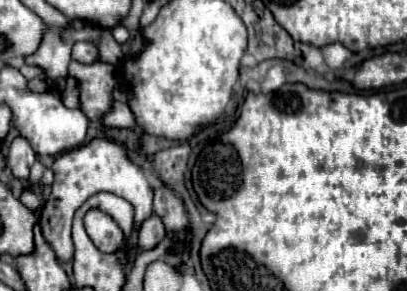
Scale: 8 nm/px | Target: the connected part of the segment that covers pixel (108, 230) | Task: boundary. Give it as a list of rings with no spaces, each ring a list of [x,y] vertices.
[[[91,209],[85,215],[85,229],[87,229],[91,241],[105,253],[117,251],[125,243],[123,233],[117,227],[117,223],[107,213],[103,213],[99,209]]]

